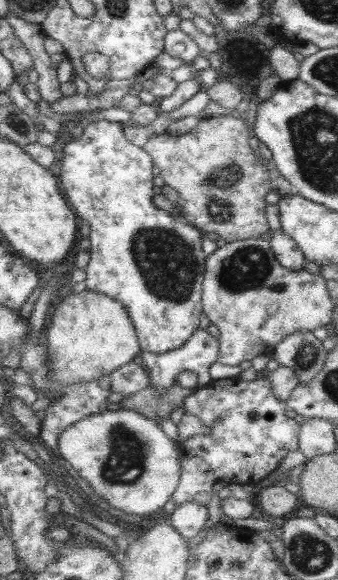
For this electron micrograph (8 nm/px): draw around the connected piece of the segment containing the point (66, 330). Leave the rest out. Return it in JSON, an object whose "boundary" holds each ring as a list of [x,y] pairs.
{"boundary":[[[85,289],[65,297],[52,316],[52,323],[46,329],[47,345],[51,346],[50,376],[62,384],[77,384],[99,380],[135,360],[138,352],[142,351],[139,343],[139,330],[135,328],[130,312],[121,300],[107,296],[102,292]]]}

